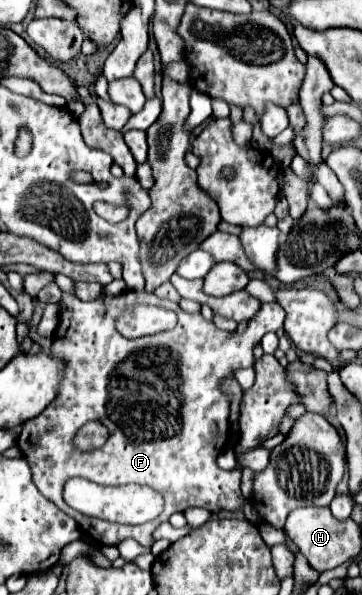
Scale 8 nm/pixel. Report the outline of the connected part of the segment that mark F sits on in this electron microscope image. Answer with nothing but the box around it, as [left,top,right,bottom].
[16,290,286,548]

